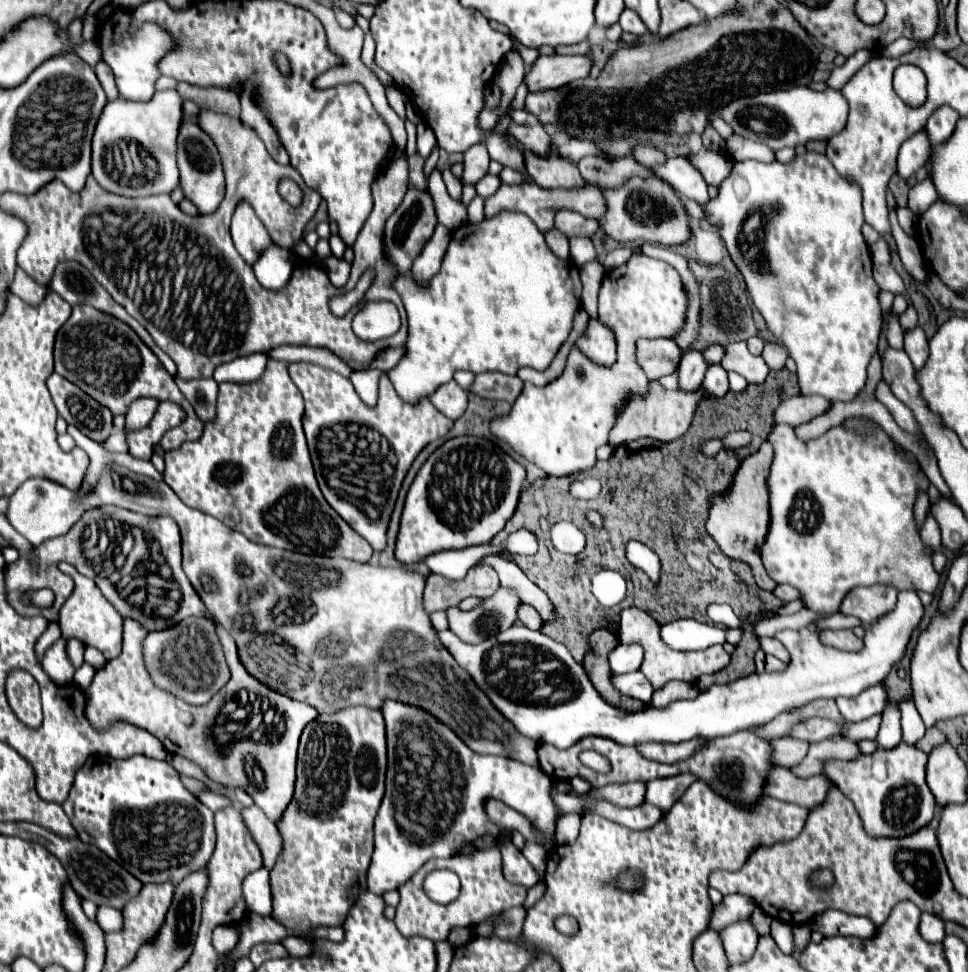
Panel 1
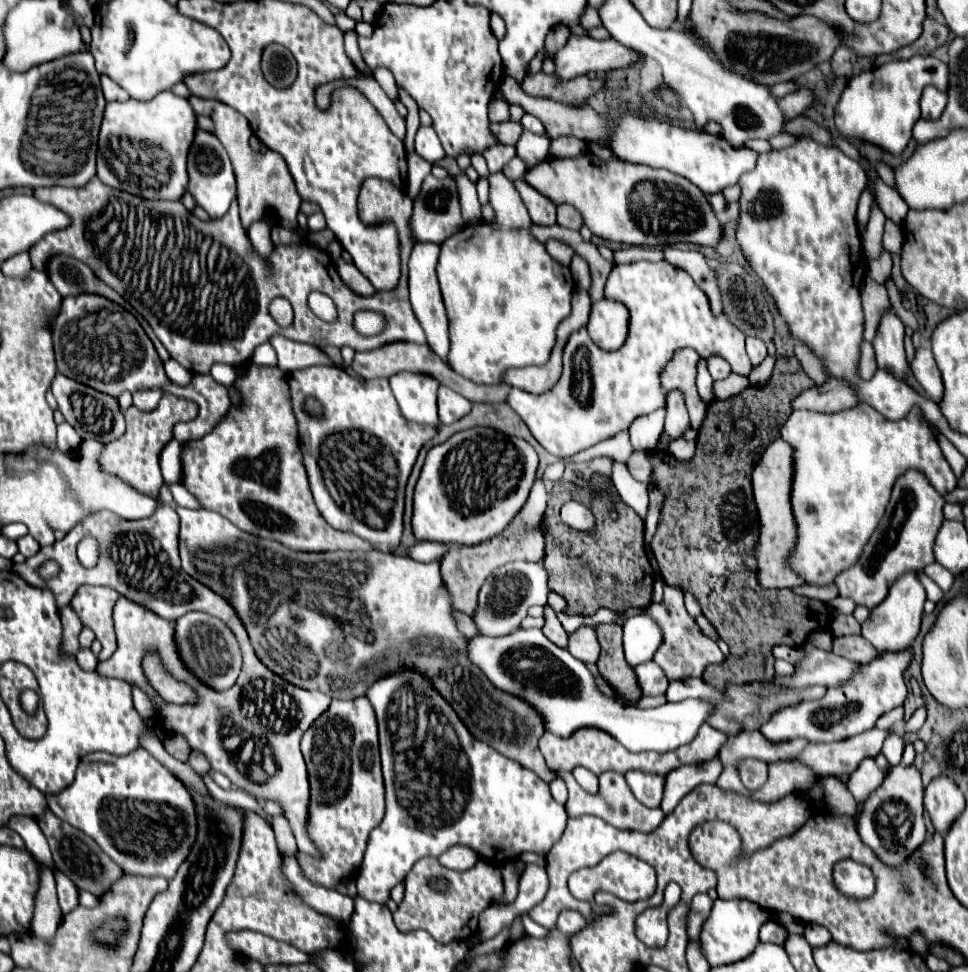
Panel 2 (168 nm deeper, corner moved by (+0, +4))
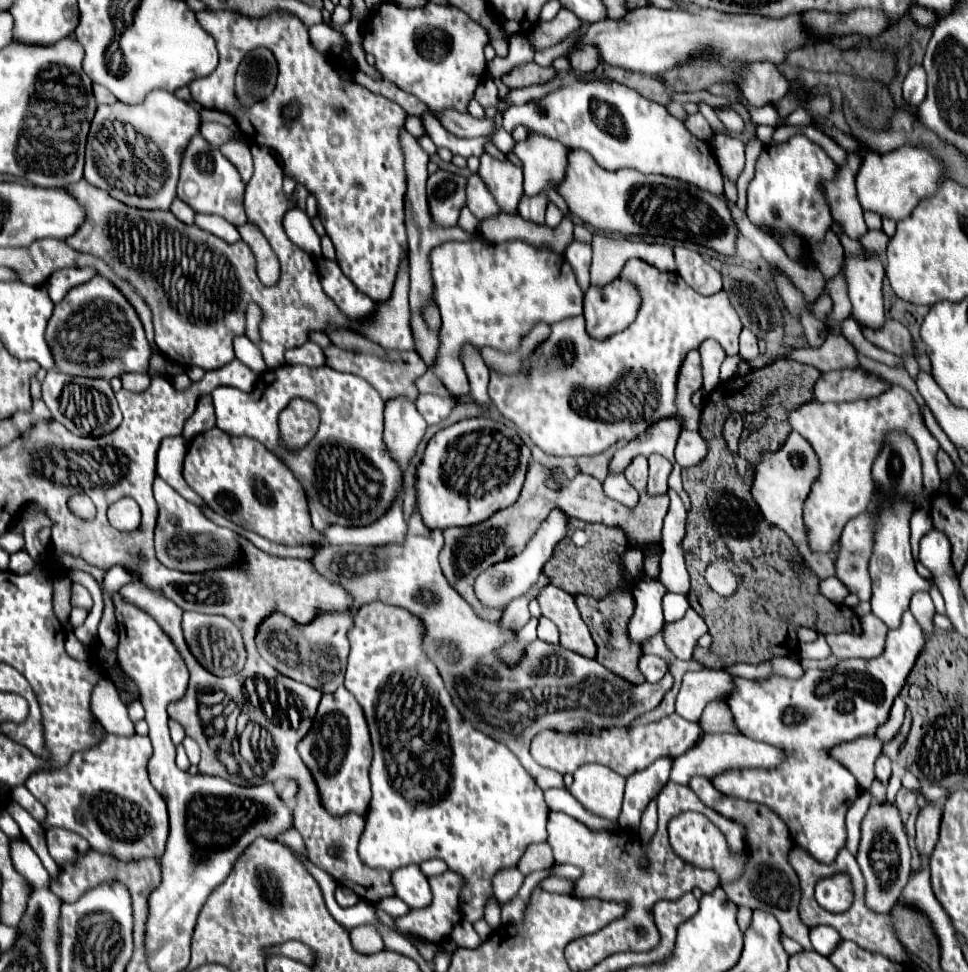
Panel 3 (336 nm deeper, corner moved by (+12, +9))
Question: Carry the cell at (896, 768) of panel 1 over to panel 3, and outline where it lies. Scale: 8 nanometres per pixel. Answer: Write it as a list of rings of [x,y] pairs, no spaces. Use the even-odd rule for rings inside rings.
[[[872,801],[866,817],[862,819],[862,837],[858,847],[858,865],[866,879],[866,905],[872,911],[886,913],[896,903],[900,891],[910,877],[910,845],[908,835],[896,803]]]

